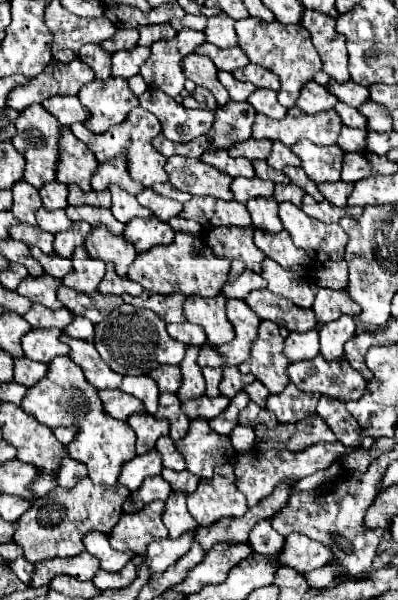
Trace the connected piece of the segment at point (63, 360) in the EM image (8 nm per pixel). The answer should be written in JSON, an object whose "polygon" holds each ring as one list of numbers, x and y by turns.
{"polygon":[[57,356,49,362,49,370,37,386,27,388,27,394,21,402,21,408,33,414,39,422,47,424,49,428,57,426,77,426,79,432,75,434,73,442,69,444,69,456,87,466,89,478,95,484,117,484,121,474,121,466,135,456,135,434,127,426,127,422,115,420,103,412,101,398,97,390,85,380,81,368,73,364,67,356]]}

